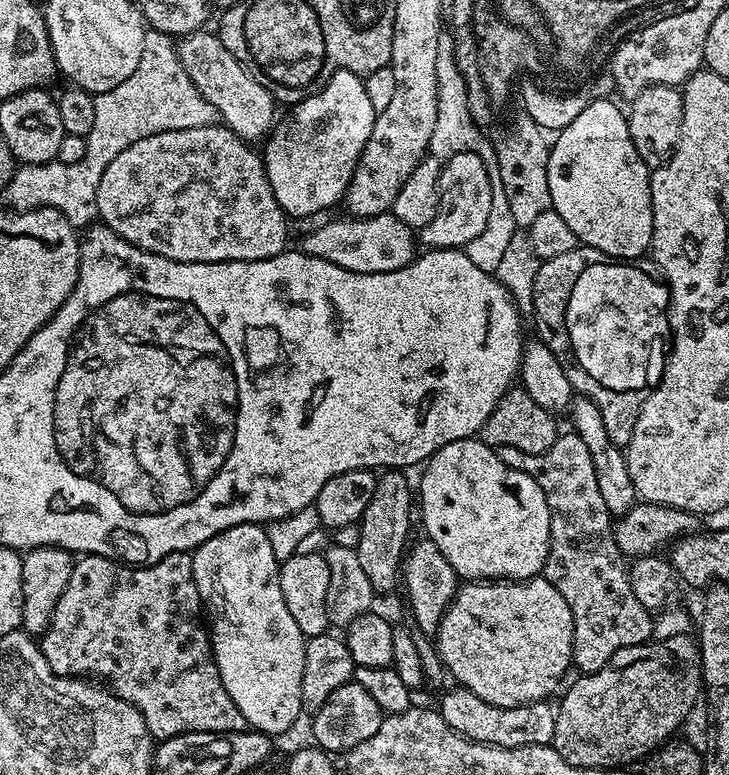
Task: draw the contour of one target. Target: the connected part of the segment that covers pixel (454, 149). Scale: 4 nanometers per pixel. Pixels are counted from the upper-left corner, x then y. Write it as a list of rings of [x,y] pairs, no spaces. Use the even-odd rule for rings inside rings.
[[[444,34],[440,38],[440,49],[438,50],[438,118],[434,122],[434,134],[428,143],[431,155],[438,157],[441,162],[449,160],[459,152],[473,152],[482,158],[486,166],[486,174],[490,174],[491,184],[494,188],[499,187],[501,175],[498,174],[498,158],[496,157],[496,146],[491,139],[483,140],[480,137],[478,124],[472,117],[468,106],[469,81],[465,79],[464,73],[456,64],[456,50],[451,35]]]

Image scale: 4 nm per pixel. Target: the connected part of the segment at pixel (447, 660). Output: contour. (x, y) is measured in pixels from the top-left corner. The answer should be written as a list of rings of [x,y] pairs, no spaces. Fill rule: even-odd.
[[[543,575],[533,576],[530,580],[517,580],[515,582],[464,582],[457,587],[456,597],[452,599],[448,609],[444,612],[444,617],[440,623],[440,629],[434,634],[436,650],[440,654],[440,661],[445,669],[450,673],[457,685],[461,688],[470,689],[475,696],[490,702],[494,706],[503,708],[513,708],[519,704],[534,704],[544,702],[549,699],[548,695],[561,687],[560,679],[567,674],[568,668],[573,667],[572,647],[574,646],[574,618],[570,614],[570,606],[566,606],[566,598],[550,586],[550,582],[544,579]]]

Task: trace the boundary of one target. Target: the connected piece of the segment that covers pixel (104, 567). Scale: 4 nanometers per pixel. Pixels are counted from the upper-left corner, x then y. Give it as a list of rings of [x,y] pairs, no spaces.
[[[172,552],[166,558],[159,560],[157,564],[143,566],[129,566],[114,560],[107,560],[105,556],[84,556],[73,563],[70,582],[66,582],[66,590],[62,590],[62,598],[58,598],[58,606],[54,606],[50,626],[44,635],[39,637],[38,643],[50,670],[54,670],[60,676],[75,676],[77,678],[89,676],[103,682],[116,695],[121,696],[125,702],[132,704],[140,711],[149,734],[157,741],[168,740],[180,732],[245,731],[246,725],[242,718],[242,710],[238,710],[238,706],[234,706],[230,694],[226,694],[226,686],[222,686],[222,678],[218,674],[218,666],[212,656],[212,641],[205,625],[204,628],[200,625],[200,616],[202,620],[202,601],[192,573],[192,552]]]

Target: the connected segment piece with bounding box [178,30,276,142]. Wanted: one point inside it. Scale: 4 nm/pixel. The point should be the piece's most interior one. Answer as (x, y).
(247, 108)

